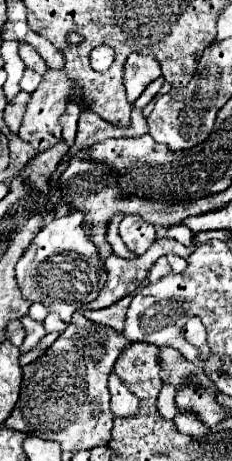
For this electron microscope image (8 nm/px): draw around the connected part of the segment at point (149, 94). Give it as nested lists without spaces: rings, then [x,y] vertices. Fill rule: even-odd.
[[[159,76],[155,82],[151,82],[151,84],[143,90],[143,94],[135,100],[135,108],[139,108],[139,110],[141,110],[141,108],[145,108],[145,106],[147,106],[147,104],[157,96],[157,92],[159,92],[159,90],[161,90],[161,86],[163,86],[163,82],[165,82],[165,78],[163,78],[163,76]]]

